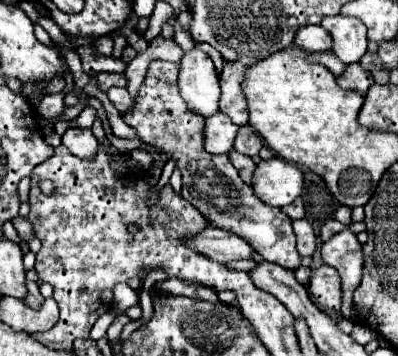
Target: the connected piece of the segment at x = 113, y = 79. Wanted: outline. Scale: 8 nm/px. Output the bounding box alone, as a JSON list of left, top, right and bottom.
[97,72,127,90]

